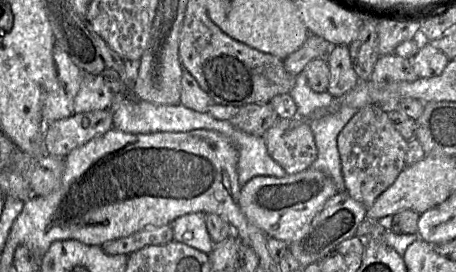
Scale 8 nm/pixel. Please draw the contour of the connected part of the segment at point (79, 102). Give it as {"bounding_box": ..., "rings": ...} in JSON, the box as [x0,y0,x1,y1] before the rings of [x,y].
{"bounding_box":[74,73,113,113],"rings":[[[84,73],[78,93],[74,98],[74,112],[84,113],[108,109],[113,92],[107,87],[102,75]]]}

